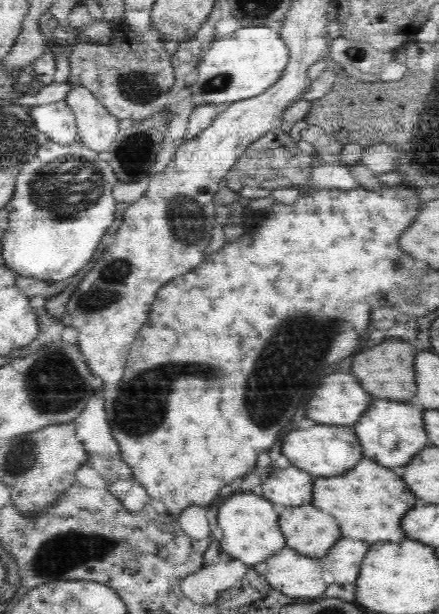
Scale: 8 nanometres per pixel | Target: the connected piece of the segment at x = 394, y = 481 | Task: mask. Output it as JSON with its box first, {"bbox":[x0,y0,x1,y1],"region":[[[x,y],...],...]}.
{"bbox":[311,457,420,543],"region":[[[364,457],[354,468],[341,475],[315,478],[311,503],[317,509],[331,513],[335,521],[339,521],[343,537],[363,539],[369,543],[399,543],[403,541],[403,537],[406,538],[399,523],[411,508],[420,503],[399,475],[400,470],[379,465],[379,462]]]}

